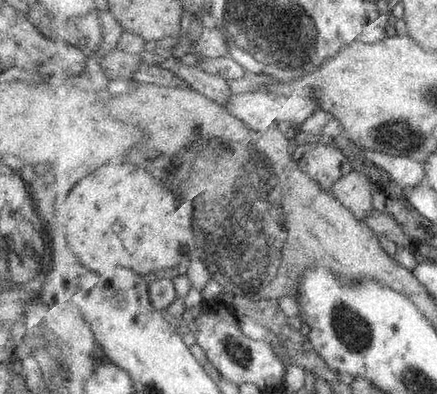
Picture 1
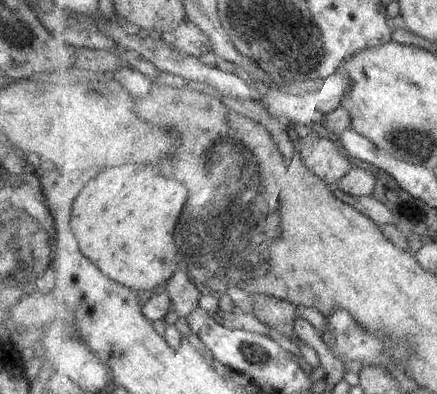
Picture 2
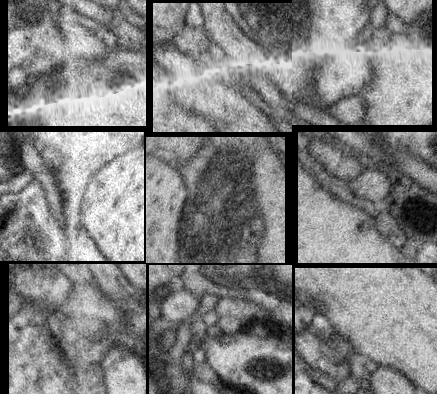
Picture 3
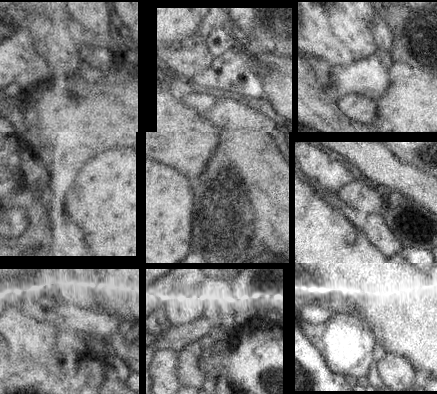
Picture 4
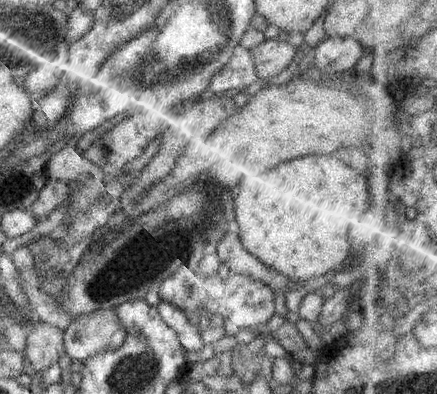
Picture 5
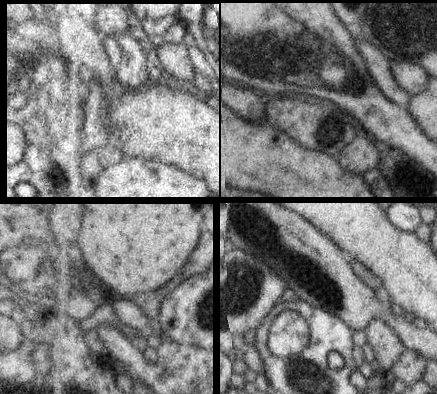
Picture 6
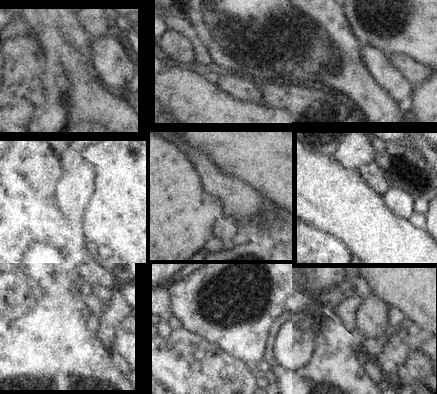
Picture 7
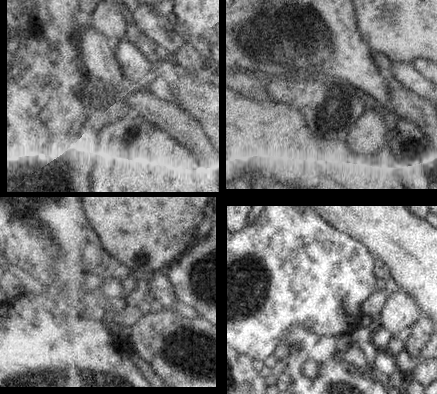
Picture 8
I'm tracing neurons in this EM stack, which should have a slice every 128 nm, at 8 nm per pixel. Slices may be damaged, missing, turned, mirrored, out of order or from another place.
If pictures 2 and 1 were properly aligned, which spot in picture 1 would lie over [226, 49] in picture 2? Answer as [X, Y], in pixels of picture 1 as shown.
[221, 51]

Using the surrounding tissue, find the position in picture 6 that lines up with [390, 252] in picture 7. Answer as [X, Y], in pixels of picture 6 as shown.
[390, 255]

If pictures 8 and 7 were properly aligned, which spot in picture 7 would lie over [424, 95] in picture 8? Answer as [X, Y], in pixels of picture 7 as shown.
[407, 92]

